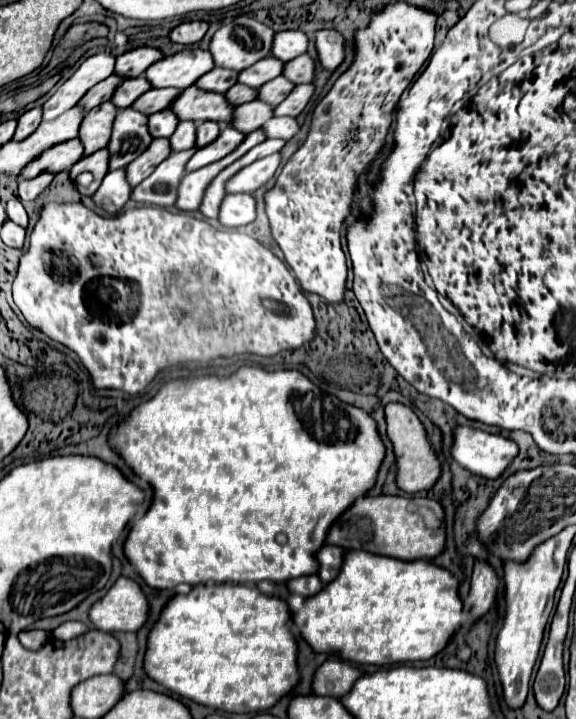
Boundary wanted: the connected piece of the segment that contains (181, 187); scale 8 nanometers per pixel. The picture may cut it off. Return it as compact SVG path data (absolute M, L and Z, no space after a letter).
M222 157L210 165L204 165L196 171L190 171L182 177L182 181L178 183L178 197L176 197L176 207L180 211L196 211L200 201L202 201L202 193L208 187L208 183L232 161L228 157Z

